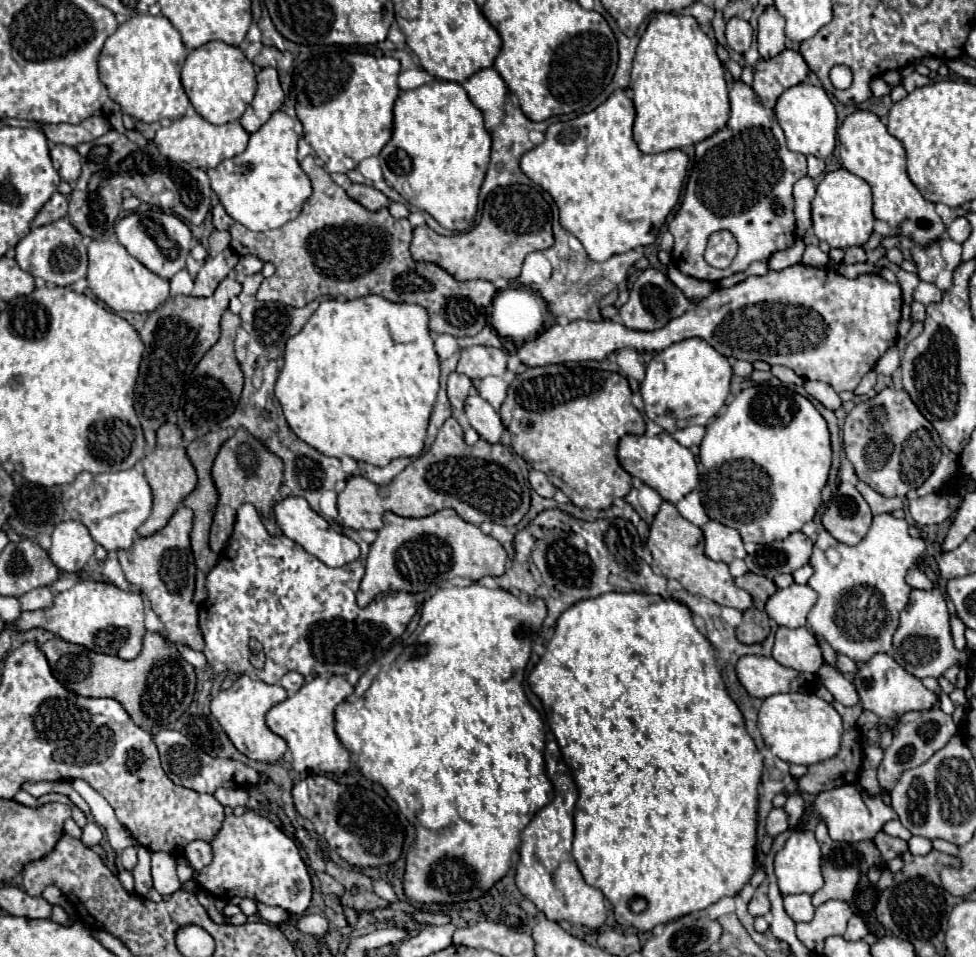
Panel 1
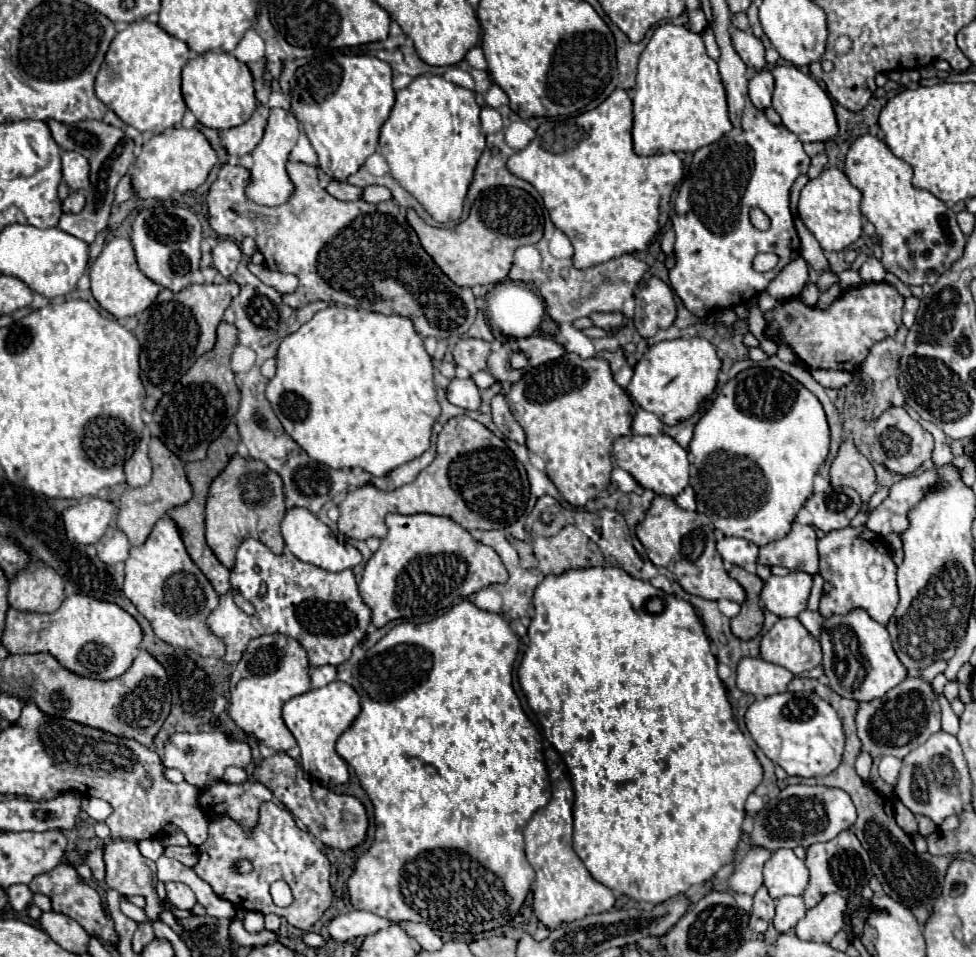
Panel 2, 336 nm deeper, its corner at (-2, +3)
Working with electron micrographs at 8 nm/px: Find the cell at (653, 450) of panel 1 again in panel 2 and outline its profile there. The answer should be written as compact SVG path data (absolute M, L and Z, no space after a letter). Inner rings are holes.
M667 434L657 436L621 436L615 440L613 448L615 464L623 470L627 470L639 486L653 490L655 494L663 496L677 496L683 492L683 488L689 484L689 460L687 452Z

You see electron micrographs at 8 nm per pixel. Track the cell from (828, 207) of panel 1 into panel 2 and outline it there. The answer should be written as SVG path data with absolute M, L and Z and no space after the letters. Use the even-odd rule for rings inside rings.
M825 168L817 178L809 180L801 190L799 218L811 230L811 234L817 238L823 250L839 252L861 236L863 218L859 204L861 204L861 192L849 184L847 176L837 168Z

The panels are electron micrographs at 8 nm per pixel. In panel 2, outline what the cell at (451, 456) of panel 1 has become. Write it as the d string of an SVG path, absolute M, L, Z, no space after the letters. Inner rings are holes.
M455 416L439 432L435 460L425 470L421 470L421 474L413 482L409 482L393 492L377 490L371 484L351 490L345 496L345 500L339 504L339 512L341 512L339 532L345 534L347 538L355 538L355 540L367 540L371 536L383 538L385 536L385 516L389 512L397 512L397 514L427 512L427 514L435 514L435 516L447 516L453 522L457 522L459 526L463 526L465 530L473 530L473 528L495 530L495 528L505 528L505 526L517 522L527 508L527 500L529 500L529 482L527 482L525 468L513 456L513 452L503 442L503 438L495 436L481 422L477 422L469 416Z

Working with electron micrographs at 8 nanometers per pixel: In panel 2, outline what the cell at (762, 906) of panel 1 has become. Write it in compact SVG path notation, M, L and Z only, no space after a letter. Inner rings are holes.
M761 886L761 888L757 890L757 894L755 894L751 914L753 914L755 918L763 918L763 920L767 920L767 922L773 920L773 916L775 916L775 900L769 896L769 892L767 892L765 886Z

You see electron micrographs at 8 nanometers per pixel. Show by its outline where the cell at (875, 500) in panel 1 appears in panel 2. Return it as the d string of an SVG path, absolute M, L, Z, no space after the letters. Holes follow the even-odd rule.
M851 438L843 440L839 446L839 454L831 464L829 480L833 486L849 486L859 492L861 500L867 504L875 492L877 478L869 460L855 448Z

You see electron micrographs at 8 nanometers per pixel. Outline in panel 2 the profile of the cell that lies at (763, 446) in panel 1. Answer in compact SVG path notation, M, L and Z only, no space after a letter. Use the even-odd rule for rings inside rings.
M747 368L719 390L695 424L689 454L701 478L697 512L709 516L711 524L725 536L739 536L757 546L779 540L791 530L799 508L811 496L813 478L827 452L829 426L819 400L799 380L777 368Z

